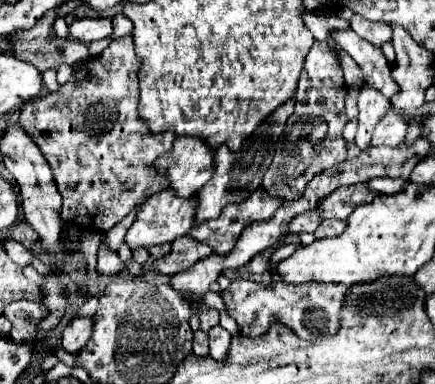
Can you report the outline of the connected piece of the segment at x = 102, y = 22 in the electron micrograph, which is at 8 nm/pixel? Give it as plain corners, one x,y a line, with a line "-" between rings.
83,18
83,20
75,20
69,26
69,36
83,44
107,38
111,36
111,32
113,32
113,24
109,18

